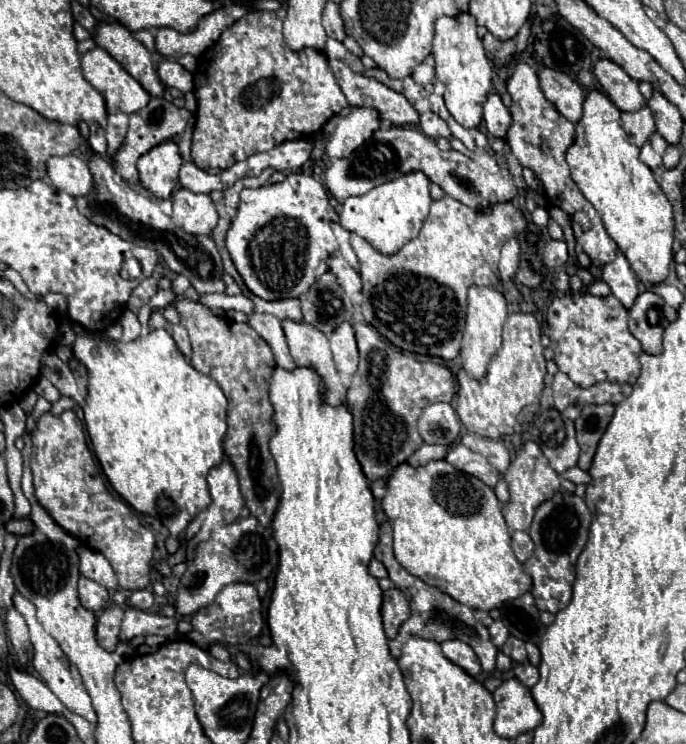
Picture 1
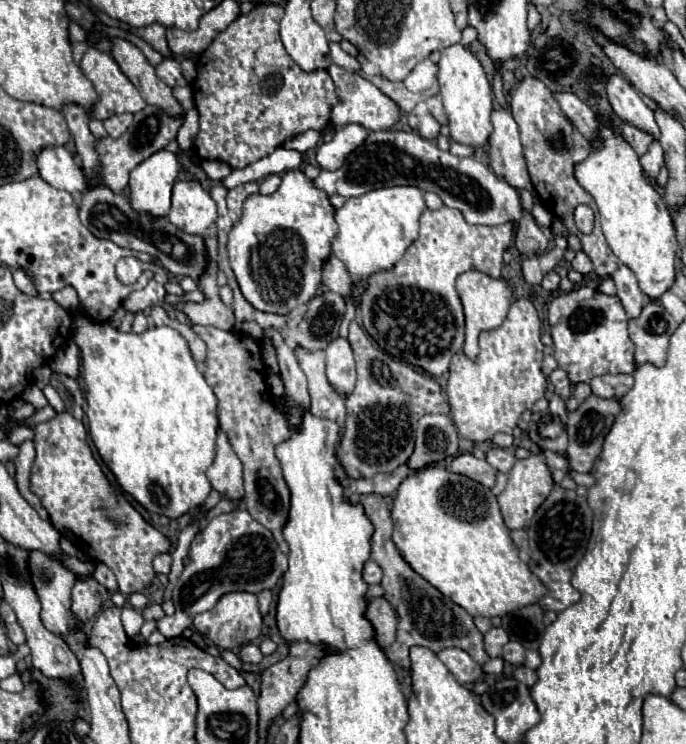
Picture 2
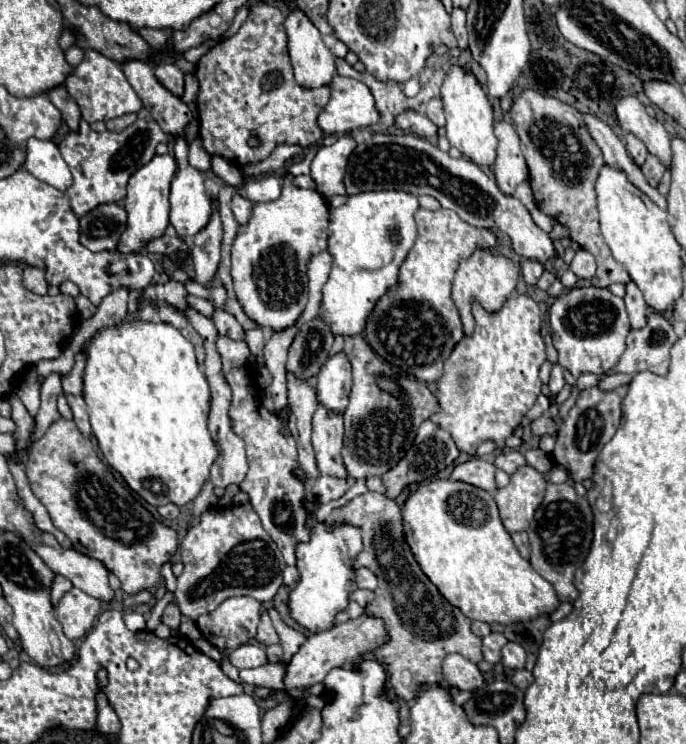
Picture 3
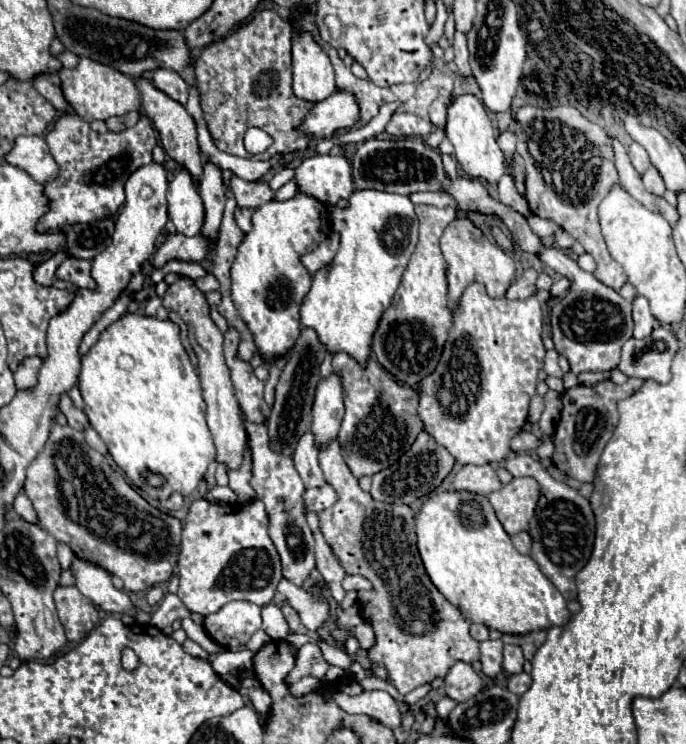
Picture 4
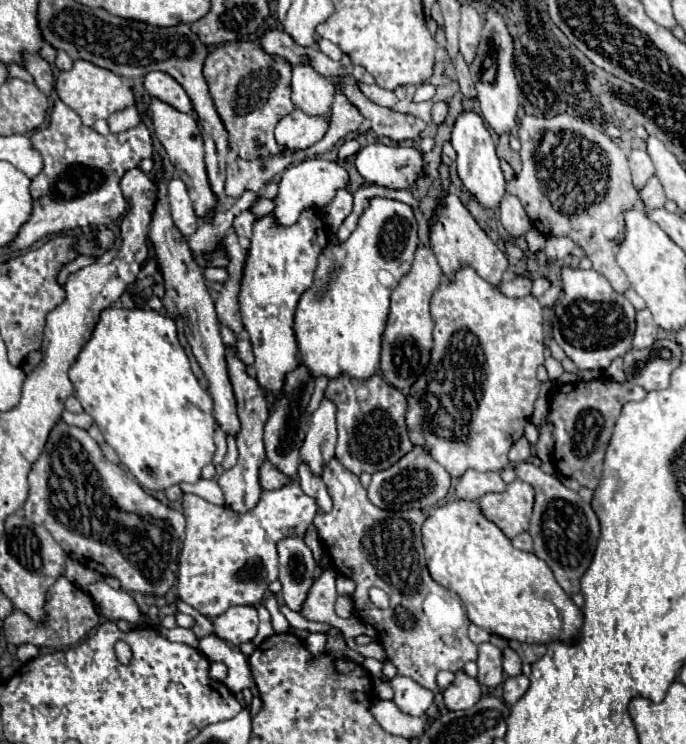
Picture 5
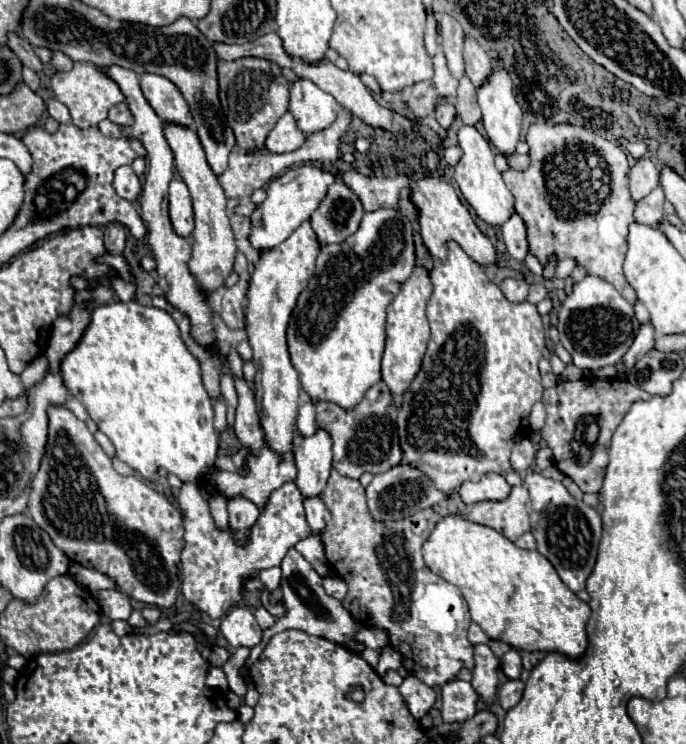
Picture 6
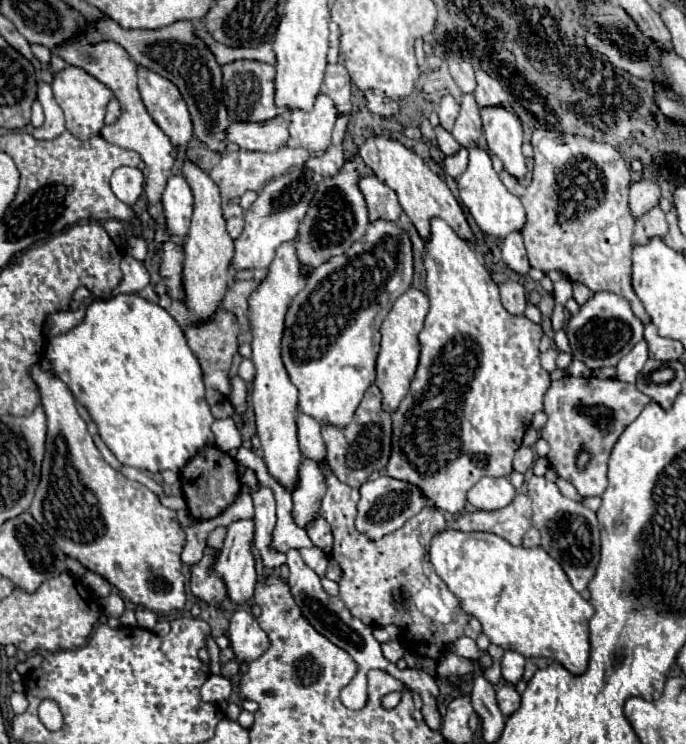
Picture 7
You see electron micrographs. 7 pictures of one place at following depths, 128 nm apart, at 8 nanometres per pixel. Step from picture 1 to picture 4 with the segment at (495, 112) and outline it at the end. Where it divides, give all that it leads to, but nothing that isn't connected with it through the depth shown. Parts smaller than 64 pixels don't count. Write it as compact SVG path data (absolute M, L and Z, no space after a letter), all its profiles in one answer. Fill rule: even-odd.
M510 130L500 132L500 134L498 134L498 146L500 146L500 150L504 152L506 162L512 164L512 156L514 156L514 152L516 152L516 134L510 132ZM506 172L506 174L500 178L500 182L498 182L498 196L500 196L500 200L502 200L506 206L518 210L520 214L524 214L524 216L530 216L530 214L532 214L530 208L528 208L528 202L526 202L526 200L516 192L516 188L514 188L514 176L508 174L508 172Z

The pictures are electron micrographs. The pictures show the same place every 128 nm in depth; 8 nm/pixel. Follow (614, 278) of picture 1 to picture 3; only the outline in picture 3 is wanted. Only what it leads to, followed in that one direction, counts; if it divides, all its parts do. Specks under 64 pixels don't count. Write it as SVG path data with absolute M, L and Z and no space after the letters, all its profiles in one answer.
M632 280L626 282L626 296L624 296L624 302L626 302L626 310L628 310L628 316L630 316L632 328L642 328L642 326L646 324L648 304L646 304L642 292L638 290L638 286L636 286Z

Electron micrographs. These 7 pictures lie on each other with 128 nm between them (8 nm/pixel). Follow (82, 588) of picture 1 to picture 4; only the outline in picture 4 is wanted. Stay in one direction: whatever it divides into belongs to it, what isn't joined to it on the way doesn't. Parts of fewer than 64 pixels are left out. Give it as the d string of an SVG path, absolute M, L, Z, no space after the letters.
M58 586L54 592L58 618L70 642L82 640L98 622L98 610L76 586Z

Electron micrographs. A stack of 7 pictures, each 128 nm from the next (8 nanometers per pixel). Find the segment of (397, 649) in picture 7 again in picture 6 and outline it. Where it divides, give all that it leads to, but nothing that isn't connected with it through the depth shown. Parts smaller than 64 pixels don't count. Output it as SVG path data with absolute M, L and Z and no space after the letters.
M386 646L382 652L380 652L380 662L378 666L374 668L380 676L384 676L388 670L398 670L402 666L402 660L400 660L400 654L392 648L392 646Z

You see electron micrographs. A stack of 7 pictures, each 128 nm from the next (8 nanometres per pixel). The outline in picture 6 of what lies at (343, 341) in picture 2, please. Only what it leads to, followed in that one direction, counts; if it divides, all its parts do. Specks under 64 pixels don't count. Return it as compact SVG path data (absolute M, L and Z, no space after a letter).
M318 428L314 436L302 438L294 446L294 458L298 466L296 486L304 496L316 496L324 490L332 468L332 438L324 428Z

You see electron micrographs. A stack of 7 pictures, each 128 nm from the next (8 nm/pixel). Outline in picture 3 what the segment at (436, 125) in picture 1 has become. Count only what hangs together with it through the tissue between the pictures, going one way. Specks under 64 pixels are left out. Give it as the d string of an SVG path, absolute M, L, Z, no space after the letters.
M402 112L396 118L396 124L404 130L404 132L412 132L418 134L422 138L434 138L436 136L436 124L432 124L432 120L428 120L428 116L418 114L418 112Z

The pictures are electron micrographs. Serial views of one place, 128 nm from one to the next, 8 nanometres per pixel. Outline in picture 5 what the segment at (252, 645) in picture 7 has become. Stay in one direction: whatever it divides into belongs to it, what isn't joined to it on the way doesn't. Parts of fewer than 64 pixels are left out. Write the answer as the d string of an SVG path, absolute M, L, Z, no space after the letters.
M254 606L228 608L228 612L220 614L212 622L214 634L232 646L240 646L242 642L252 640L258 632L258 624L260 620Z

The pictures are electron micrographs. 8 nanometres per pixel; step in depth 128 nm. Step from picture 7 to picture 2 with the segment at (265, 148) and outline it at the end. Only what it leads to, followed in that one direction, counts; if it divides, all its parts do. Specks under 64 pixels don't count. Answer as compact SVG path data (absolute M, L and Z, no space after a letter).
M332 64L328 68L328 74L332 76L332 80L336 84L336 94L340 98L340 102L330 112L330 122L334 126L344 126L344 124L356 122L356 124L362 124L366 130L388 130L400 120L400 106L392 98L384 96L384 92L380 92L380 88L376 88L370 80L362 78L358 72L350 72L338 64Z

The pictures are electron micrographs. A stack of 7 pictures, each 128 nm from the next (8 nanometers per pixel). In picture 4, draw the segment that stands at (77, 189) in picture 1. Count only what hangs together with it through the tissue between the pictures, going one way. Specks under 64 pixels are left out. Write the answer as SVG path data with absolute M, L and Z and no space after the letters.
M18 136L12 152L6 154L4 160L12 166L22 168L40 184L48 184L48 180L56 180L60 172L42 136Z

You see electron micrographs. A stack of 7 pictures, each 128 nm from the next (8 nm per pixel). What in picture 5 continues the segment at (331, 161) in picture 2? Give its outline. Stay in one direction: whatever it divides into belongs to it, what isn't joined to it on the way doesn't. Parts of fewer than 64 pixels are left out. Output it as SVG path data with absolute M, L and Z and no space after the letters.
M308 158L304 162L300 162L298 166L290 166L278 184L278 194L276 194L276 208L274 208L274 218L280 224L294 224L300 216L300 212L304 208L324 208L332 202L334 194L340 188L348 188L350 186L350 176L348 172L338 164L338 162L330 162L330 160L322 160L322 158Z

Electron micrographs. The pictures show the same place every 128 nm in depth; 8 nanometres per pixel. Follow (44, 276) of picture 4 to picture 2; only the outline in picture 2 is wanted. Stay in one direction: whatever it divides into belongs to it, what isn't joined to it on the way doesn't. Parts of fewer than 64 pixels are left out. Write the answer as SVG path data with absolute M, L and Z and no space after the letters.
M14 270L14 284L16 284L18 290L22 290L24 294L30 294L30 296L36 294L36 290L34 290L34 286L32 286L32 282L30 282L30 278L26 276L24 270Z

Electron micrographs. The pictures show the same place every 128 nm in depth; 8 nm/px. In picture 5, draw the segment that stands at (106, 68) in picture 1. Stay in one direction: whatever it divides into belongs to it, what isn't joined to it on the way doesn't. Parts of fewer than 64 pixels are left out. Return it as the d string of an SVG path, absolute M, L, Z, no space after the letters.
M76 60L72 70L60 72L54 88L60 100L66 102L82 118L82 124L88 126L92 126L98 118L108 118L110 114L134 106L136 102L134 90L120 76L86 60Z

